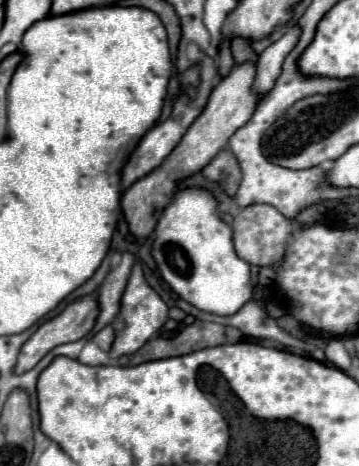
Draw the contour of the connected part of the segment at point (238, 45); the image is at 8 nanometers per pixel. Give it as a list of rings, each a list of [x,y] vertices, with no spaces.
[[[235,36],[235,38],[231,40],[231,52],[233,52],[235,64],[247,62],[247,60],[251,60],[251,62],[255,62],[255,60],[257,60],[257,54],[251,50],[249,42],[247,42],[245,38],[239,38],[239,36]]]

